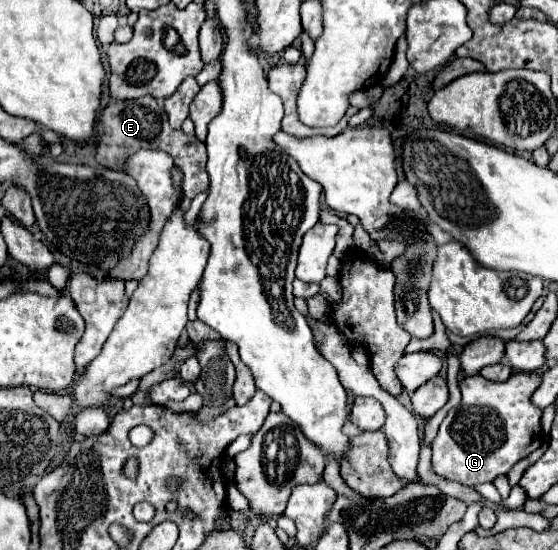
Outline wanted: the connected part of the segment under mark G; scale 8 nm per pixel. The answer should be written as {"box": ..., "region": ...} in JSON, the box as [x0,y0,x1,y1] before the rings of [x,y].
{"box":[432,371,542,487],"region":[[[520,371],[514,373],[514,375],[510,375],[510,379],[504,381],[504,383],[492,383],[492,381],[484,379],[482,375],[472,375],[472,377],[462,379],[462,381],[460,381],[462,401],[460,401],[458,407],[452,407],[452,409],[448,411],[446,419],[442,421],[442,425],[440,425],[440,429],[438,429],[438,437],[436,437],[434,443],[432,443],[432,471],[434,471],[436,475],[448,479],[448,481],[458,481],[458,483],[462,483],[462,485],[470,485],[470,487],[472,487],[472,485],[478,485],[478,483],[494,481],[498,475],[506,475],[506,473],[514,467],[514,463],[518,463],[520,459],[524,459],[524,457],[528,457],[532,451],[536,451],[536,449],[540,447],[540,443],[542,443],[542,435],[540,435],[540,431],[542,431],[542,427],[540,427],[542,411],[530,403],[530,395],[534,393],[534,389],[536,389],[538,385],[540,385],[540,375],[538,375],[538,373],[520,373]]]}

